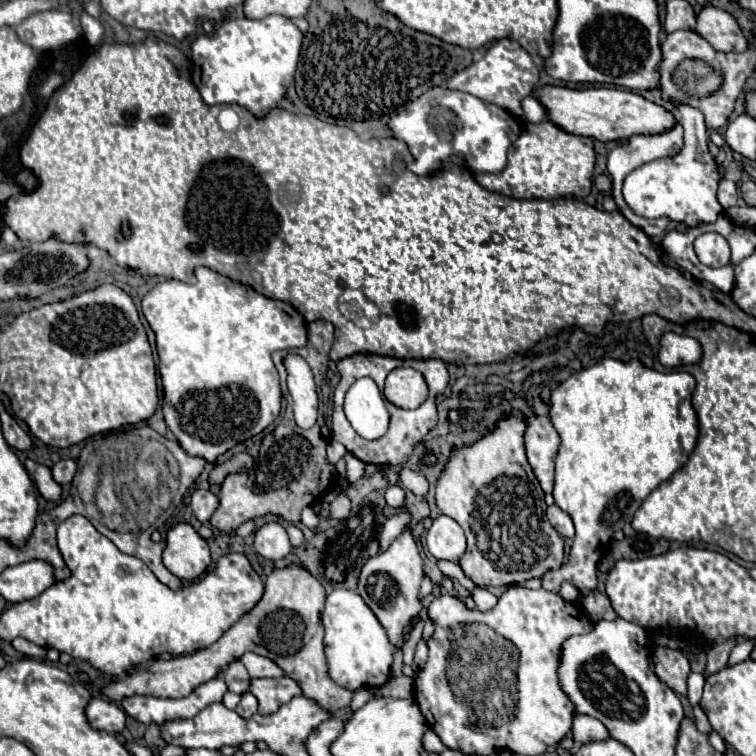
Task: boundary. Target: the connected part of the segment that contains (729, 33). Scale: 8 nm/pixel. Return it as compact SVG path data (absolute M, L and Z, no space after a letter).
M705 6L697 14L695 32L701 34L715 50L721 52L743 52L747 50L747 38L731 14L721 8Z

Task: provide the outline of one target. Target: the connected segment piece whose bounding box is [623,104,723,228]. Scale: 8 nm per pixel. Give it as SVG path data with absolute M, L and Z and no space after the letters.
M681 104L677 116L685 128L685 144L677 156L665 160L653 160L635 168L623 184L623 198L629 208L643 218L669 218L671 222L683 226L711 224L723 212L723 206L717 200L717 188L721 182L719 166L715 164L713 154L707 144L707 128L703 122L703 114L689 106Z

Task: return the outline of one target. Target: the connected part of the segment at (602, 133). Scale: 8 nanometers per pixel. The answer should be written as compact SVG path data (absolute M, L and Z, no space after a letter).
M537 86L533 96L541 102L547 118L569 134L589 136L601 142L623 140L633 134L659 134L675 124L675 118L665 108L647 98L621 88L567 88L567 86Z

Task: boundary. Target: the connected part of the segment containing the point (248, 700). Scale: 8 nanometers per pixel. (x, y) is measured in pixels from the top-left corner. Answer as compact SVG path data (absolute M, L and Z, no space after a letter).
M245 692L245 694L241 696L241 702L239 702L239 706L237 706L235 712L237 712L241 718L249 720L253 714L257 714L257 698L255 698L251 692Z

